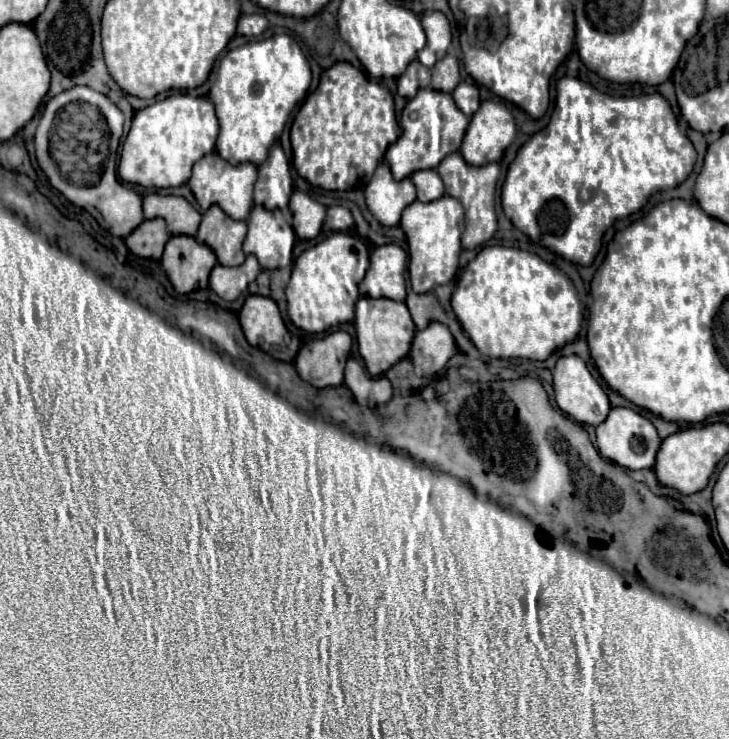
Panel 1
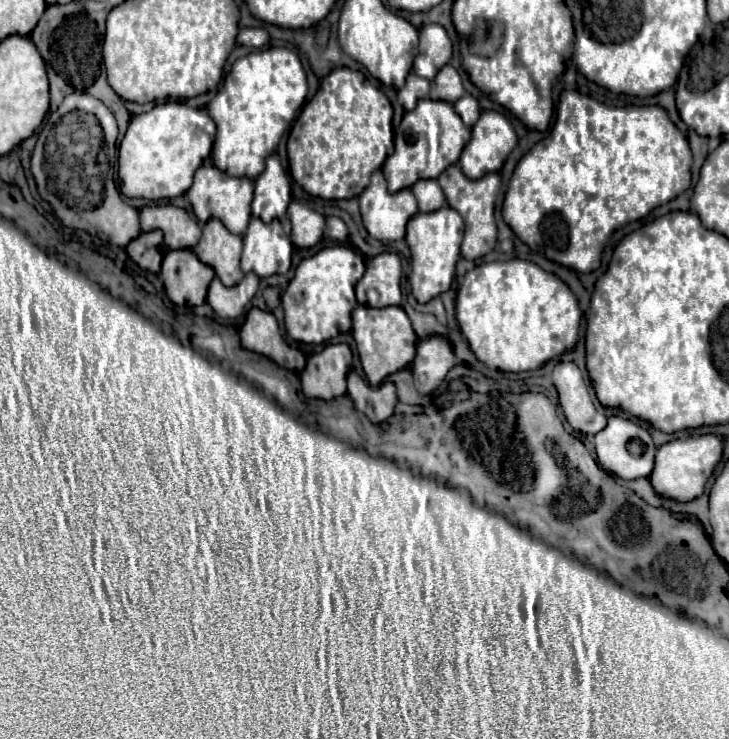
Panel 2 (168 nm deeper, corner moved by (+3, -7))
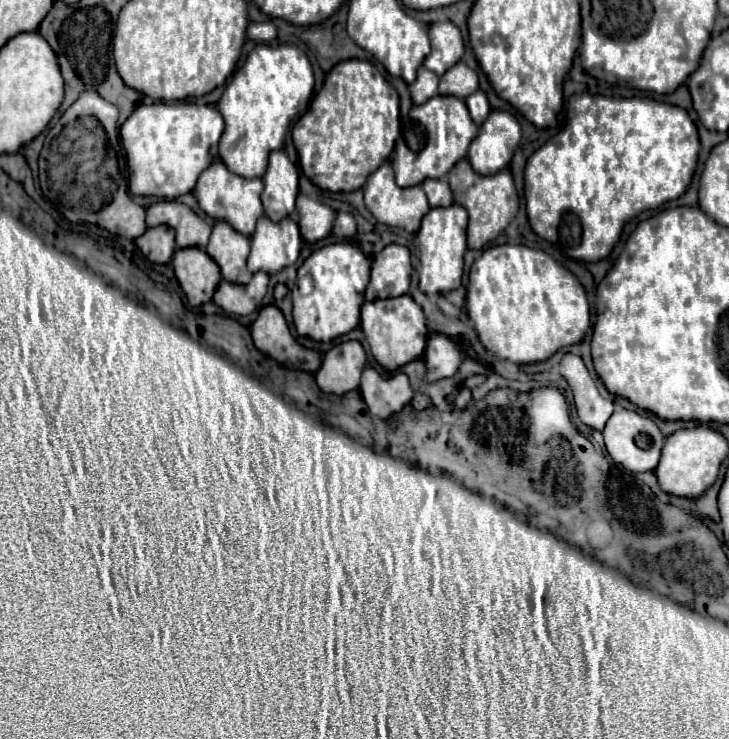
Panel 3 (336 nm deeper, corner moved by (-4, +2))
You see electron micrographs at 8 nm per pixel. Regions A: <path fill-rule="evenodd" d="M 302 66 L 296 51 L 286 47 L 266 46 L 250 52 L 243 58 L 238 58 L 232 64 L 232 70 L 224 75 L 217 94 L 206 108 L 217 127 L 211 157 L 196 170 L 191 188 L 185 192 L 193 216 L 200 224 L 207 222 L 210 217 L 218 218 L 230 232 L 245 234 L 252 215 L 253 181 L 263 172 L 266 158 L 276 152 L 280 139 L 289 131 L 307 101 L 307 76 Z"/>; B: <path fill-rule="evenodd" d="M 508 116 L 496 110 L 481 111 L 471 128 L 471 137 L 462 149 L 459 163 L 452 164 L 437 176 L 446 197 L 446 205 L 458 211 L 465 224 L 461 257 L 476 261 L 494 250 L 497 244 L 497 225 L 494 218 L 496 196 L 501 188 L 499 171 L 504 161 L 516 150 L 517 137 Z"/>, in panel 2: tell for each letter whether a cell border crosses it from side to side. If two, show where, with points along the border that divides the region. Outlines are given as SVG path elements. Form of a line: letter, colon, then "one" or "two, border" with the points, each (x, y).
A: two, border (209, 160), (229, 175), (244, 175), (252, 181)
B: two, border (459, 163), (458, 167), (472, 179), (482, 177), (491, 171), (498, 173)

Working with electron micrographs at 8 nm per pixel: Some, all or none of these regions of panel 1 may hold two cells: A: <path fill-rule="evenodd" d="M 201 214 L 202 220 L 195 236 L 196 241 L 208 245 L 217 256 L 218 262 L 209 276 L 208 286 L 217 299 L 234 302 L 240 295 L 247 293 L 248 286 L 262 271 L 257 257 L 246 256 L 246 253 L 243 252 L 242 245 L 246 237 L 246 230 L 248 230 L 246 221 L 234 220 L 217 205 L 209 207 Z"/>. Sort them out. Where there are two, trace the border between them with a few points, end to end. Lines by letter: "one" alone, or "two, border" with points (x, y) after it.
A: two, border (246, 256), (237, 266), (218, 264)

